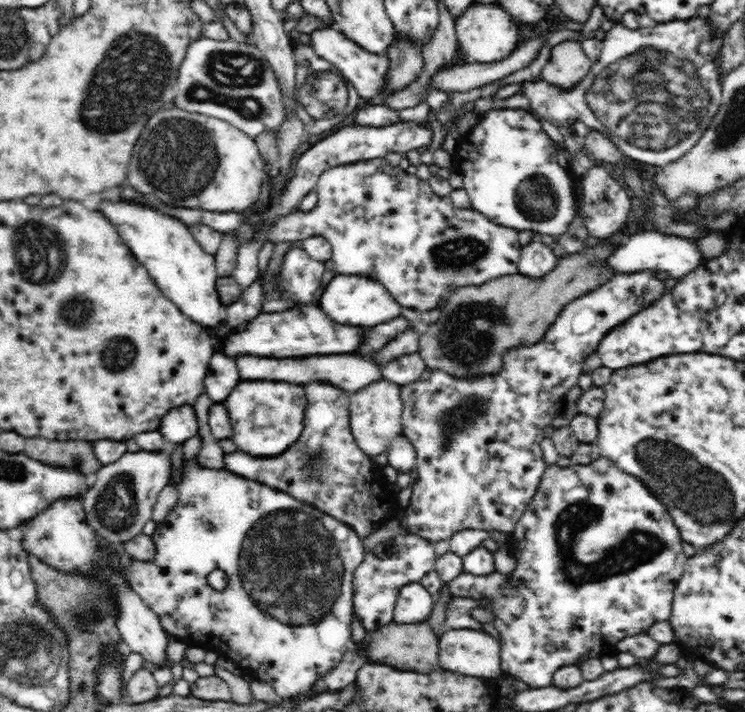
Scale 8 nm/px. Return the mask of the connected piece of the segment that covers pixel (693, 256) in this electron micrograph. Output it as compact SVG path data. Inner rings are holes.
M644 231L636 233L624 245L619 245L618 250L610 256L608 265L616 271L616 274L638 273L642 270L667 272L670 277L680 278L688 272L694 272L704 262L704 255L701 252L698 241L681 238L675 235L663 234L660 231Z

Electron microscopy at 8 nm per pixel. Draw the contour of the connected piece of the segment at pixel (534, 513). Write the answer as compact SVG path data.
M602 456L587 465L580 464L575 460L566 468L560 468L556 463L547 465L543 478L540 479L539 487L536 488L533 502L527 506L527 510L515 524L514 530L508 534L507 548L516 559L516 567L511 572L512 578L505 579L503 574L496 570L488 577L464 571L448 583L448 588L454 597L462 596L462 598L472 598L481 602L484 600L484 604L481 603L480 608L489 610L493 614L492 622L498 632L501 644L501 668L504 674L523 681L531 689L549 687L553 680L553 674L560 668L570 665L578 667L578 664L586 658L600 658L606 653L612 652L614 646L621 640L644 634L652 624L669 620L673 592L682 576L688 557L682 552L683 542L680 538L679 528L676 528L674 520L667 512L666 505L648 490L638 477L621 472L615 463Z

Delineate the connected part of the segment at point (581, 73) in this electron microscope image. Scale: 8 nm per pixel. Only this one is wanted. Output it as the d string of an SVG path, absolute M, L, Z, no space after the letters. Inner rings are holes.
M567 40L552 47L549 61L542 68L541 78L561 89L574 88L589 74L593 62L586 56L581 44Z

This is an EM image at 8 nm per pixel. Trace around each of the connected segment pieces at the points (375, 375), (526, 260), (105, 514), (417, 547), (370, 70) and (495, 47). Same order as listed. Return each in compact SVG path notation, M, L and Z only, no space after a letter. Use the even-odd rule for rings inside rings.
M338 354L338 356L310 356L310 358L281 358L274 357L259 357L259 356L241 356L236 358L237 369L242 380L288 380L292 384L308 384L308 380L328 380L328 384L336 384L338 388L347 391L348 393L354 393L367 387L368 384L374 383L374 380L380 380L383 378L380 366L374 366L373 361L358 358L358 355L354 354Z
M532 240L528 246L521 248L518 273L539 279L540 276L550 273L556 267L558 260L553 246Z
M172 447L161 450L126 452L114 464L100 468L94 476L94 485L84 494L85 520L90 528L106 542L119 545L142 533L144 524L151 519L150 513L158 495L170 483L173 463Z
M405 532L378 543L365 554L364 560L355 568L352 601L354 616L366 632L371 633L393 622L393 610L400 589L409 582L420 582L425 574L435 570L435 562L434 544Z
M328 27L323 29L316 29L310 33L311 45L314 48L316 54L327 60L334 68L339 76L347 83L347 89L349 92L349 99L345 109L338 115L338 118L330 120L330 124L322 122L322 120L316 120L310 117L310 114L306 112L306 109L300 102L297 103L296 113L298 118L304 123L306 134L320 134L322 130L326 132L340 124L342 120L346 120L348 116L354 114L354 110L361 108L363 103L360 98L368 102L372 98L378 98L382 96L384 91L387 90L387 72L389 70L389 58L386 54L377 55L372 54L364 50L356 43L352 42L344 33L334 27Z
M492 3L474 4L465 9L455 20L455 35L462 50L466 52L466 62L491 63L504 60L522 40L512 18L505 9Z

